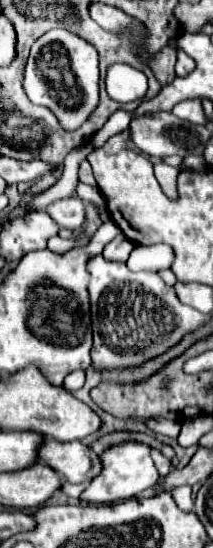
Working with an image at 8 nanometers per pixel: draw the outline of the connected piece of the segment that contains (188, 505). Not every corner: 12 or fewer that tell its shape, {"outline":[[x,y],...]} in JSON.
{"outline":[[191,486],[175,488],[172,496],[185,512],[191,512],[194,501]]}

